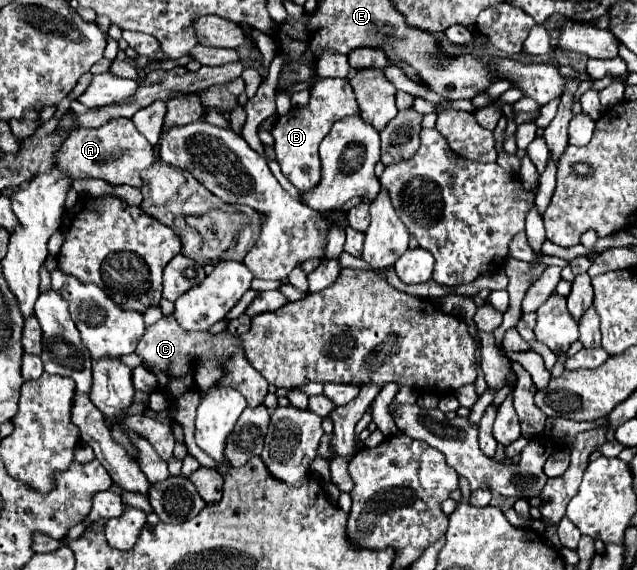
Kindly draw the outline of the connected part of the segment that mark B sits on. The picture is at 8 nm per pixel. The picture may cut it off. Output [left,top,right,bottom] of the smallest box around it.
[272,78,358,194]

